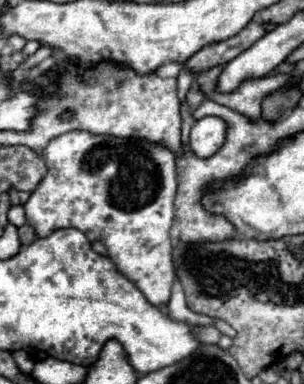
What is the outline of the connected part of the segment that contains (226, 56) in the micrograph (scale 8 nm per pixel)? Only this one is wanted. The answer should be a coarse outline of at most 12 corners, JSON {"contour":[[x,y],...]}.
{"contour":[[252,20],[236,36],[196,52],[182,68],[198,76],[210,64],[230,62],[266,30]]}

